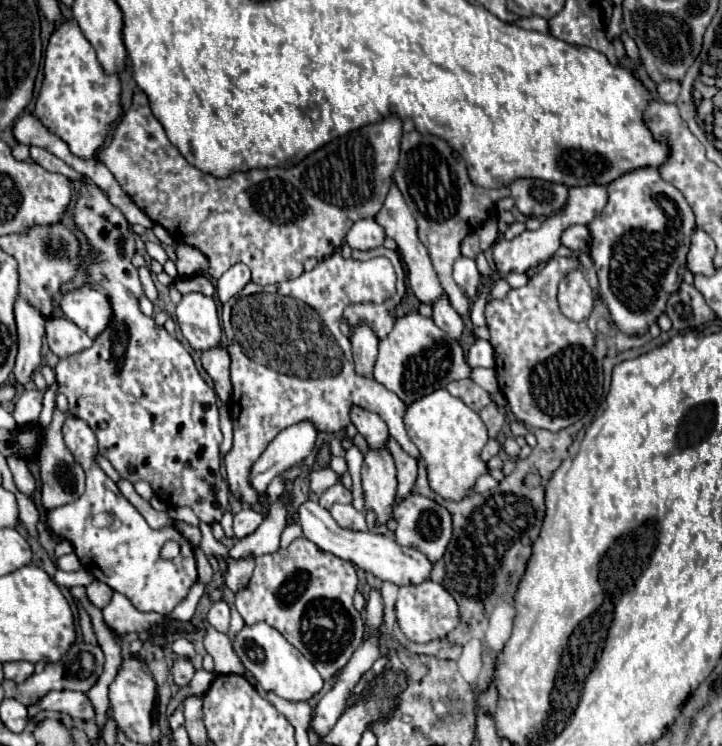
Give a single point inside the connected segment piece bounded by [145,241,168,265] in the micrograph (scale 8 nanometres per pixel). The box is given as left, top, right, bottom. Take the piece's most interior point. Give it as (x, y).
(155, 251)

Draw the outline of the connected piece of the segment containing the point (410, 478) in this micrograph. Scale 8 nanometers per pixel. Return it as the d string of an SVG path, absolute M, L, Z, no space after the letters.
M390 440L390 452L394 456L394 462L396 462L396 478L398 478L398 500L404 500L414 484L416 484L416 476L418 476L418 464L414 458L410 458L400 446L396 440Z

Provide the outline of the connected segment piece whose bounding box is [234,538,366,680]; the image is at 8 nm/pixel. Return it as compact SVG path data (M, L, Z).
M298 538L288 548L280 548L274 554L264 554L256 558L254 576L246 590L236 592L234 604L246 624L254 624L258 620L268 622L270 626L280 630L286 636L286 640L296 650L300 650L304 658L308 658L316 666L316 670L324 680L334 680L334 676L348 664L358 644L362 644L364 640L366 624L352 604L356 590L358 590L358 576L354 564L340 560L330 552L322 552L308 538Z

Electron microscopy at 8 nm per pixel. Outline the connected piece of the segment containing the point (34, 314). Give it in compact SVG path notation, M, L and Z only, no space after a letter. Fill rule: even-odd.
M22 296L16 298L14 316L18 326L18 358L14 374L20 384L26 384L42 362L44 316L28 300L22 300Z

